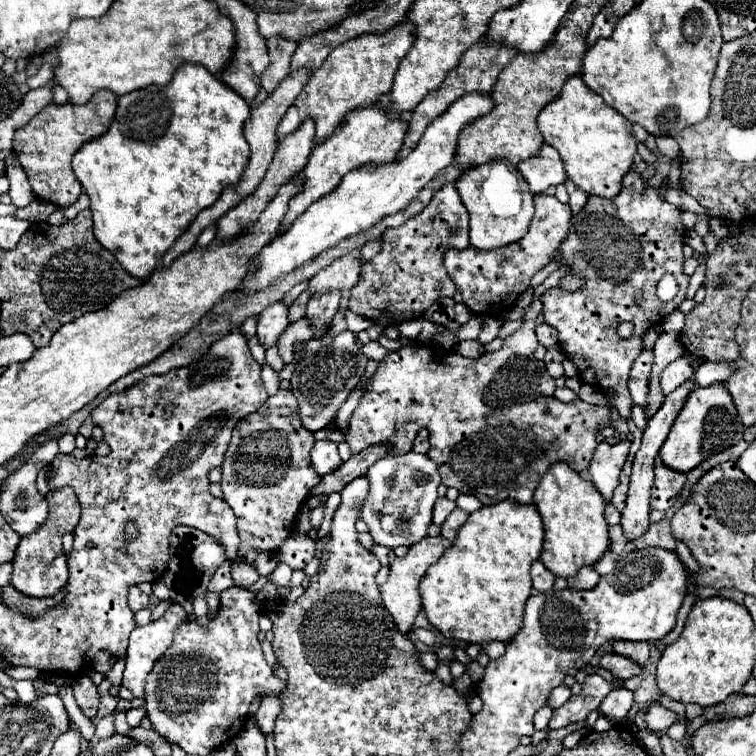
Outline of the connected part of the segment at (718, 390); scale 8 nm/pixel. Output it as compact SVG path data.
M715 383L711 387L695 387L659 451L661 461L677 473L689 473L711 455L721 453L727 447L739 443L743 439L743 429L745 427L739 421L733 399L723 387L723 383Z

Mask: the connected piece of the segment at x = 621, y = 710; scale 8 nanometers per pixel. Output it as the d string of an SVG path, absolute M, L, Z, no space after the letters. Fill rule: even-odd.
M613 689L601 703L601 715L621 721L633 705L633 693L629 689Z

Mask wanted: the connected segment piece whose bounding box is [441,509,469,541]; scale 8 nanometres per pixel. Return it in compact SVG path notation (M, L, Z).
M455 509L447 519L445 519L445 523L441 525L441 537L443 539L449 539L449 541L455 541L455 537L457 537L457 531L459 531L459 527L467 521L467 513L465 511L461 511L461 509Z

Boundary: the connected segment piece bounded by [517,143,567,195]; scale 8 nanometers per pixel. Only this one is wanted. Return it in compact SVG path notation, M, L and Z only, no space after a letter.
M547 143L541 145L541 149L535 157L519 163L517 169L529 183L531 193L535 193L535 195L543 193L547 187L559 185L567 179L559 153Z

